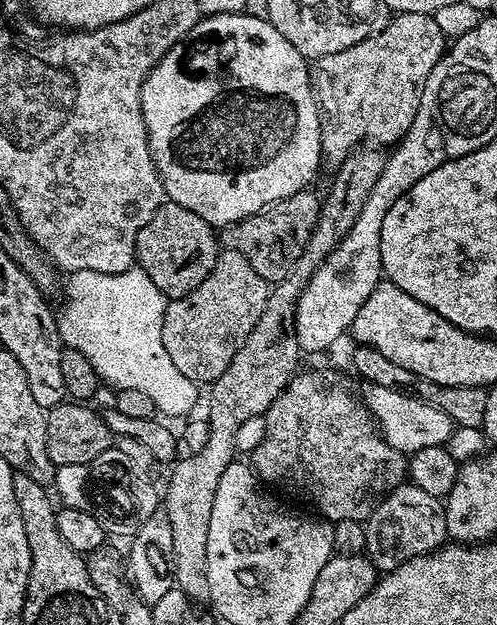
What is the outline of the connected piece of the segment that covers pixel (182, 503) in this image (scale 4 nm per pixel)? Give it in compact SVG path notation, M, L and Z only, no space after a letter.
M373 145L355 147L336 168L337 176L329 192L323 195L321 212L311 237L297 258L292 260L285 278L272 284L263 317L259 317L255 329L251 329L247 341L243 341L235 353L231 365L227 365L227 369L223 369L221 376L208 388L207 418L211 434L207 436L207 445L203 445L199 453L186 454L185 459L178 458L172 464L174 467L169 475L169 484L163 487L163 509L167 513L167 521L171 521L171 542L175 545L173 581L194 604L209 603L207 529L211 525L211 505L215 505L219 477L223 477L227 465L234 463L238 454L235 433L239 433L239 425L243 425L243 421L264 415L289 386L289 380L298 370L297 358L302 358L303 352L297 343L295 318L301 290L309 284L309 278L318 265L341 243L342 237L355 223L363 201L367 201L371 189L375 189L375 181L379 181L387 158L386 152L381 151L384 150Z

